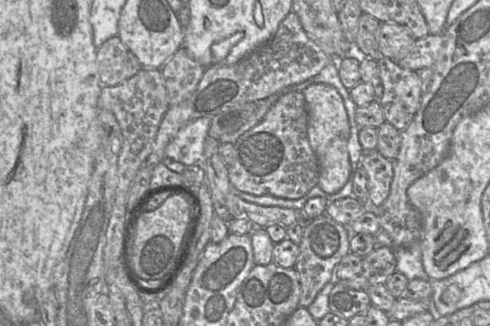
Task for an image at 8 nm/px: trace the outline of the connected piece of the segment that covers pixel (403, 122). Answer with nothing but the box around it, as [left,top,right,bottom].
[377,57,423,131]

